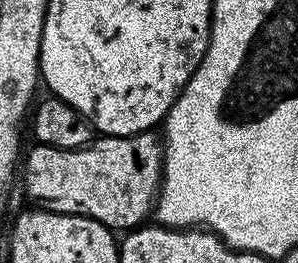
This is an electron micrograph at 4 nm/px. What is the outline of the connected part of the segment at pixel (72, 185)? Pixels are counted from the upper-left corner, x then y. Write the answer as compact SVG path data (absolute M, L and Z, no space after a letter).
M153 130L139 135L102 135L76 149L56 149L43 143L34 145L24 155L24 166L20 171L20 183L26 186L26 195L35 208L43 211L58 211L62 215L83 215L115 233L132 231L143 226L151 218L162 186L162 156L164 143L154 136Z

